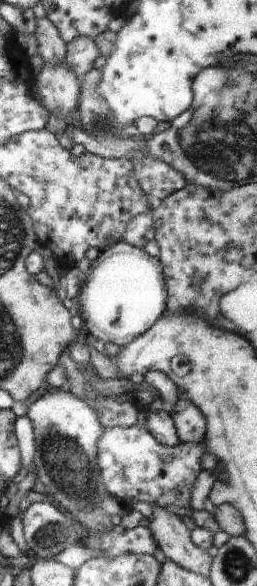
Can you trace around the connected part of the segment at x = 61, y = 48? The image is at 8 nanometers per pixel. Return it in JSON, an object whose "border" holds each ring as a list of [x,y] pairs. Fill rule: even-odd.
{"border":[[[46,17],[37,19],[35,36],[38,42],[37,53],[45,63],[62,65],[66,59],[67,43],[62,41],[54,23]]]}

